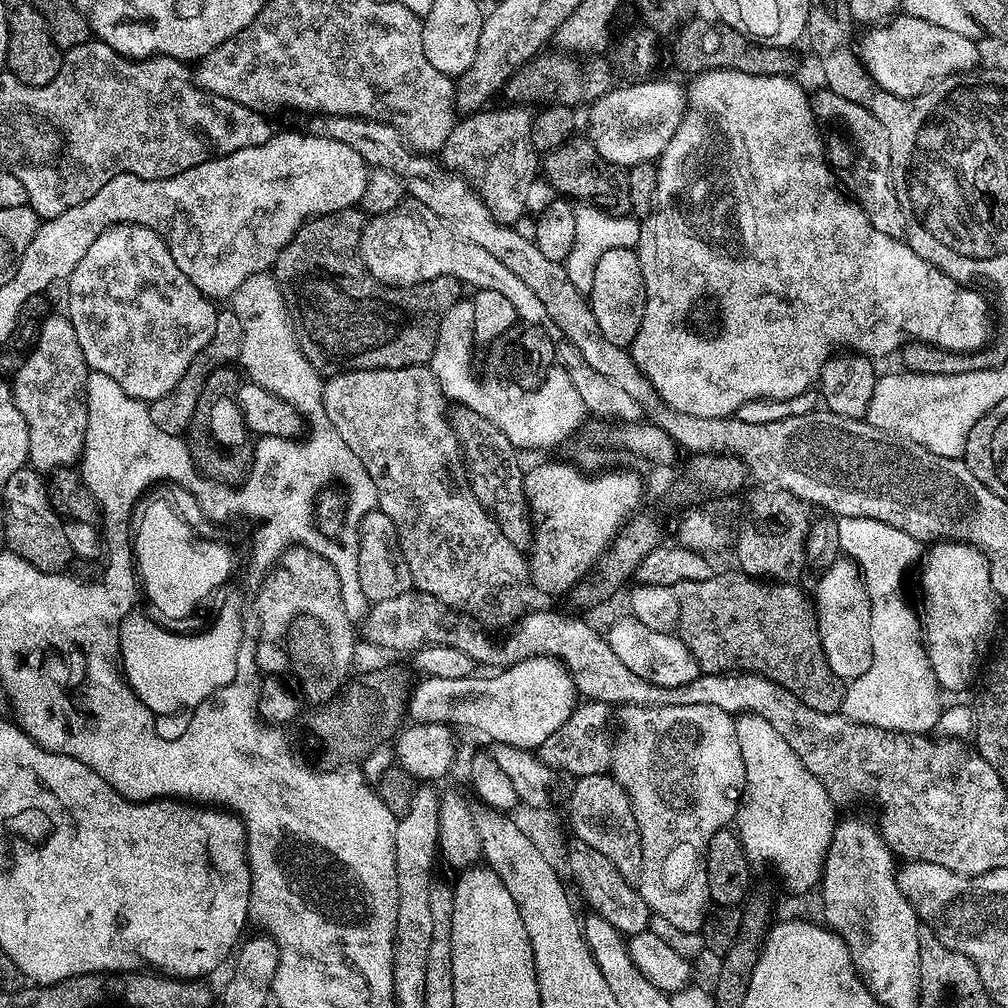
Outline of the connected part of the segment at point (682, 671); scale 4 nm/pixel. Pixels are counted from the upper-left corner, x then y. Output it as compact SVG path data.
M625 614L621 620L614 621L606 631L606 639L622 666L626 666L626 670L630 670L635 679L645 680L653 689L681 688L702 674L694 654L690 654L679 635L650 630L650 626L642 626L642 622L638 622L631 614Z

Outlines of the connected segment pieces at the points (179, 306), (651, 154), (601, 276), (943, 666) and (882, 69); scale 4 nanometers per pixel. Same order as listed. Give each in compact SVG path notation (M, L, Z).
M111 224L105 232L98 234L98 238L94 238L94 242L90 242L90 250L86 250L82 262L78 262L78 266L74 266L74 270L69 274L66 287L68 287L66 315L72 321L74 334L78 334L78 346L82 346L82 354L86 358L89 369L114 378L114 382L118 382L118 386L122 386L122 390L126 390L126 394L133 396L136 400L151 402L162 398L162 394L174 390L178 378L182 378L182 374L186 374L186 370L194 362L197 354L203 350L206 342L210 342L210 334L214 334L217 305L207 296L203 296L192 285L190 278L186 278L186 274L182 274L182 270L178 270L174 258L168 253L164 239L154 230L144 228L140 224Z
M644 78L625 88L614 86L602 94L587 109L587 139L606 158L606 162L616 164L625 170L635 164L655 161L666 150L674 130L684 121L684 114L690 107L689 97L672 80Z
M633 249L606 250L606 254L598 258L598 266L594 266L594 286L590 293L590 303L598 322L598 330L602 330L605 338L617 342L630 342L635 338L638 326L642 326L644 283L642 266Z
M936 542L929 548L920 572L924 587L922 639L937 684L945 693L960 692L972 680L976 651L996 616L998 597L990 586L988 558L980 549L963 542Z
M896 14L887 22L869 28L872 29L860 40L858 59L876 87L895 96L918 96L928 91L933 82L945 80L958 72L971 71L981 63L977 41L973 37L954 34L954 30L922 22L922 18Z

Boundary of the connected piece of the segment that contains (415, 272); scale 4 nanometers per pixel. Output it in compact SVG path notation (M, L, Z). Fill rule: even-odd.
M415 200L405 201L402 210L396 209L384 215L371 217L364 225L359 242L360 257L366 266L368 273L376 281L392 288L409 288L412 285L420 285L424 281L432 281L438 277L453 277L463 285L470 285L471 289L484 292L498 293L503 297L505 303L514 306L517 319L522 323L540 328L546 332L553 333L553 326L550 314L546 306L539 301L534 290L518 277L518 274L511 273L509 269L494 254L487 253L482 246L473 243L466 244L432 210L427 209L422 203Z

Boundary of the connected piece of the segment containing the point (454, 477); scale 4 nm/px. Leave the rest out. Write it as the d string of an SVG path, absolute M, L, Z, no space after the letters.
M423 364L406 366L405 368L364 368L356 375L341 376L340 380L333 380L333 385L328 389L327 394L328 411L330 411L329 421L331 427L336 430L346 445L353 450L365 467L365 474L374 480L374 485L378 490L379 511L388 515L390 522L398 530L400 539L400 552L404 555L406 566L410 566L410 574L415 591L425 592L442 602L446 602L450 607L457 608L460 612L467 612L477 618L488 620L501 620L505 626L511 625L513 621L524 615L530 593L530 564L525 553L514 546L514 542L506 539L506 534L498 526L498 522L478 502L474 490L468 481L468 466L464 462L464 451L460 448L459 438L452 428L450 419L450 401L445 396L438 378L432 373L431 367Z

